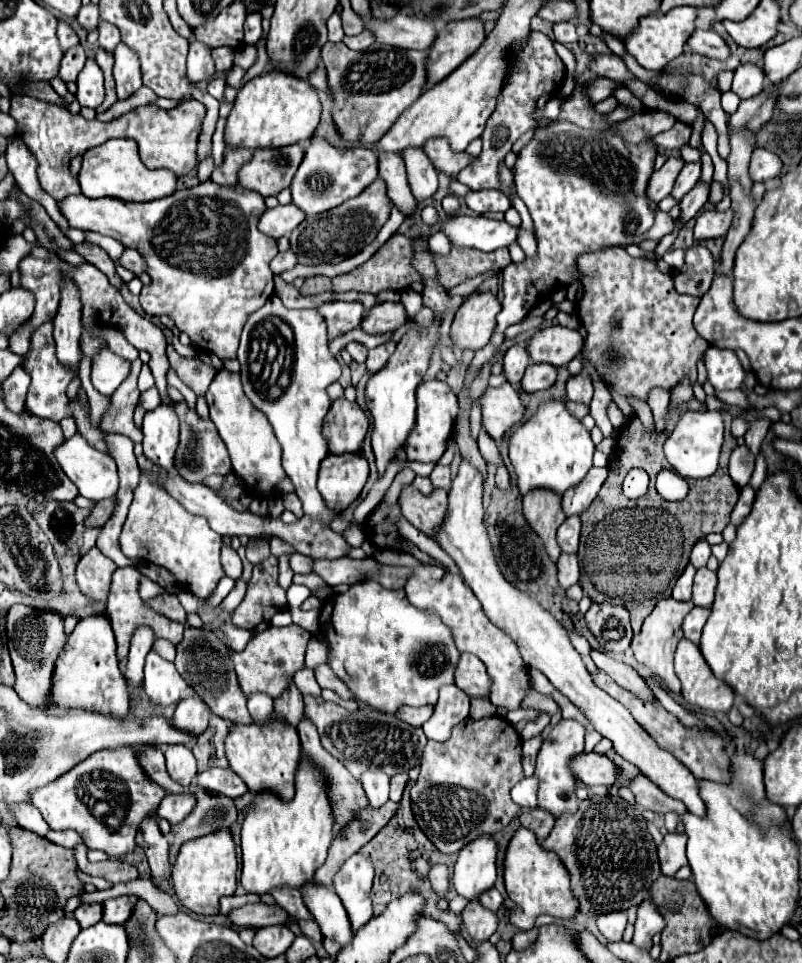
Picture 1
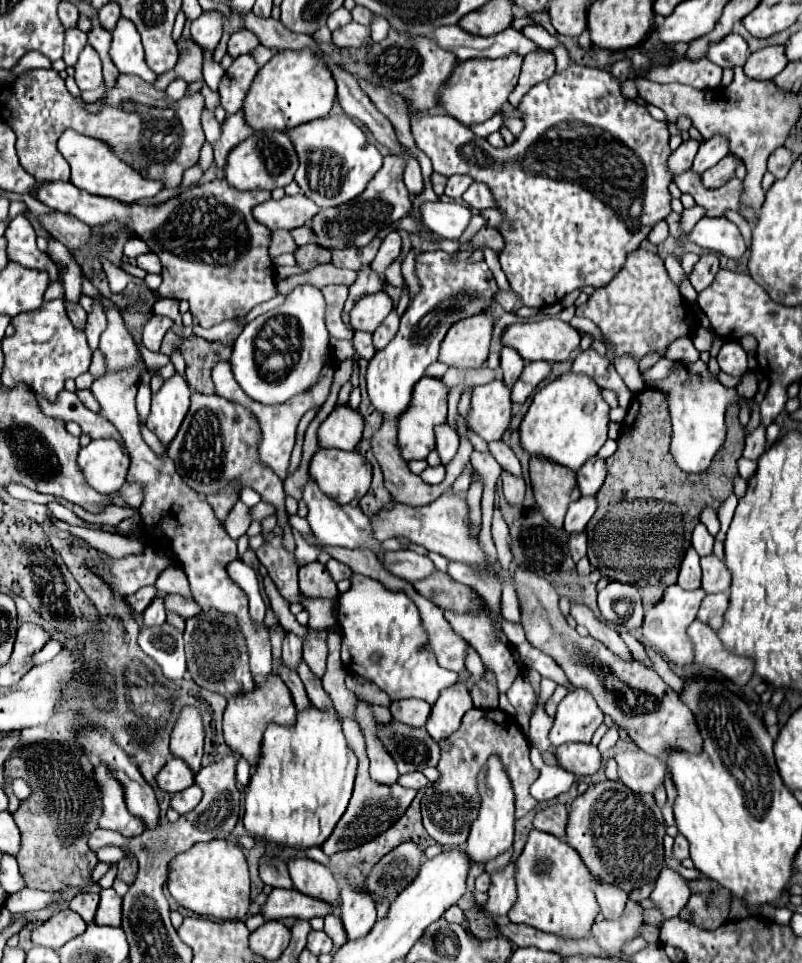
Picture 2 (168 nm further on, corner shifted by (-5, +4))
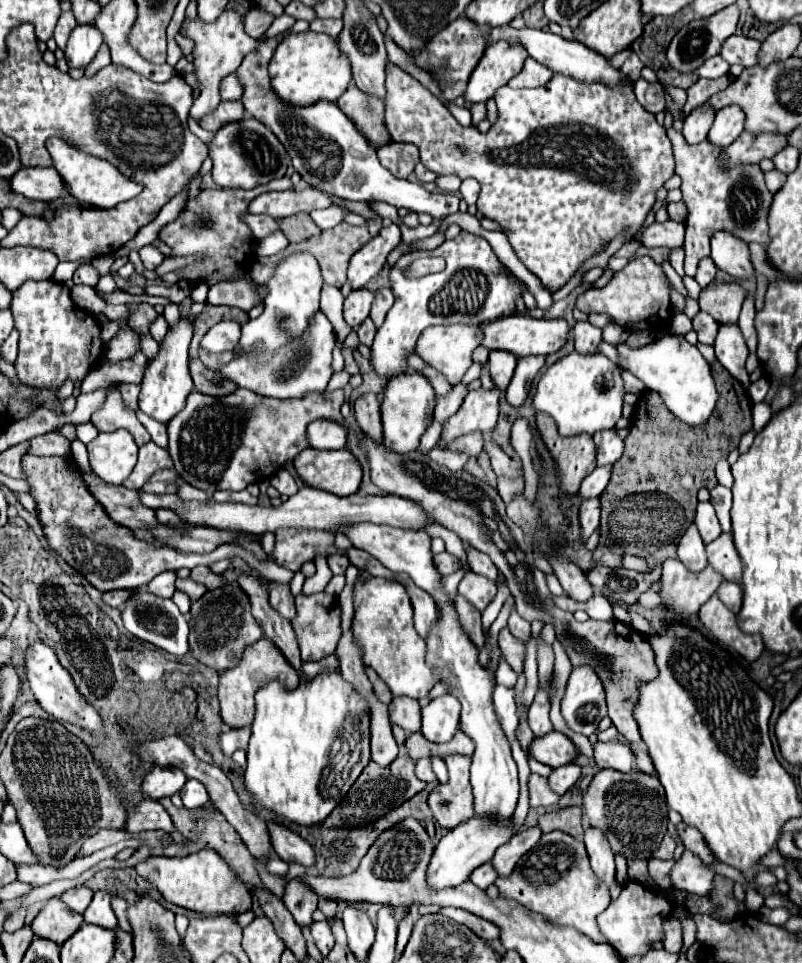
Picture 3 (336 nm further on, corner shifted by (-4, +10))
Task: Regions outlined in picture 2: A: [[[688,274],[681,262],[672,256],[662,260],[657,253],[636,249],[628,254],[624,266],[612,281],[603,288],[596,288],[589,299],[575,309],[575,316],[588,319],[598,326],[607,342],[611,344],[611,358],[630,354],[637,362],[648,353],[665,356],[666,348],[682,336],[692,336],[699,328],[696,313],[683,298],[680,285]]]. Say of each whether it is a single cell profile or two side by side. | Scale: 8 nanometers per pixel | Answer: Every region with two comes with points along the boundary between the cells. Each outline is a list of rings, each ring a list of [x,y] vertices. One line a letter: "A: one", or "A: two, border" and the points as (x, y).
A: two, border (664, 260), (665, 270), (678, 288)

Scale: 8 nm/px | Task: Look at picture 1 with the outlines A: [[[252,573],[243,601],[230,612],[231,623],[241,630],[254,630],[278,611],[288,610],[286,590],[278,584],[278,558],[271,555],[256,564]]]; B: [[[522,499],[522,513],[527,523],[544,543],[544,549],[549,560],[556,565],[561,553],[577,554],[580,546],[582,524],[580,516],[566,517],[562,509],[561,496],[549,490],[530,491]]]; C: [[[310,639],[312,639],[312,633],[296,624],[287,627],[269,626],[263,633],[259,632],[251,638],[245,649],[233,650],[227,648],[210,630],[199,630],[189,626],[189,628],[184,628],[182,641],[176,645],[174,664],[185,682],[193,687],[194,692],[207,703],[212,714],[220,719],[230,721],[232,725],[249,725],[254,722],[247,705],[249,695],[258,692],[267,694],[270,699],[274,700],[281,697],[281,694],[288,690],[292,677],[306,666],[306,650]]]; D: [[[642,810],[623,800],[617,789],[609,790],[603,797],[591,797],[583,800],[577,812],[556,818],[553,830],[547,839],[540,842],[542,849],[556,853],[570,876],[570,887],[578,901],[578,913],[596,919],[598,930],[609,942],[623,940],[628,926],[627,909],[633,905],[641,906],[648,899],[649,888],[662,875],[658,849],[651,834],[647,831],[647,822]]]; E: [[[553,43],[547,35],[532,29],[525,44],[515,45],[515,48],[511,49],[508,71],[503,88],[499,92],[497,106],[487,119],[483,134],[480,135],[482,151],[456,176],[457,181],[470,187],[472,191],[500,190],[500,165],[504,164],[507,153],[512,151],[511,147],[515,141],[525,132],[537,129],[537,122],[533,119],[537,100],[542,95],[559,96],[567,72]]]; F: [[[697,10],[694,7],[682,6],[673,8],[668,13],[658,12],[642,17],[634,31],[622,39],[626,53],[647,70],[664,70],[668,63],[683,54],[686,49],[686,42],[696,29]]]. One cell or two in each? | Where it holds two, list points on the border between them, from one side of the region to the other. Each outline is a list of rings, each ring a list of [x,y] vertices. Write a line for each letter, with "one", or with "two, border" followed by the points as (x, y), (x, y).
A: one
B: two, border (566, 517), (555, 534), (556, 542), (562, 552)
C: two, border (229, 649), (227, 651), (228, 657), (232, 663), (238, 687), (246, 698)
D: two, border (625, 912), (623, 910), (606, 911), (595, 918)
E: one
F: one

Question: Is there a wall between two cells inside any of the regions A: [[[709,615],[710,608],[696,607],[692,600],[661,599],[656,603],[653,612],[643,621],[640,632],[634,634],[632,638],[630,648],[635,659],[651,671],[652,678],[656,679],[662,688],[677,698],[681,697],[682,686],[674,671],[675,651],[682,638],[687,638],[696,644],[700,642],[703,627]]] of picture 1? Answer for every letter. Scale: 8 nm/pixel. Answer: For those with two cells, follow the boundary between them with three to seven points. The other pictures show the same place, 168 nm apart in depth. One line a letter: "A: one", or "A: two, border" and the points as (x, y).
A: two, border (693, 605), (681, 623), (684, 637)

